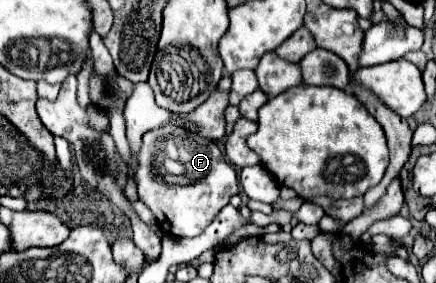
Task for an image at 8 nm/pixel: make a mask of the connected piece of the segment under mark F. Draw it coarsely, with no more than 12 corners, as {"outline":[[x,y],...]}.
{"outline":[[142,135],[134,179],[160,225],[200,235],[238,193],[218,145]]}

